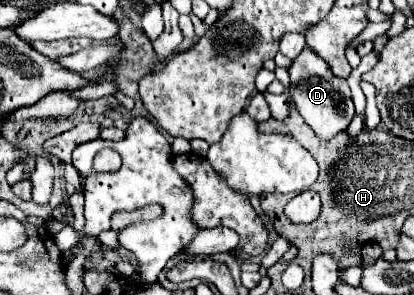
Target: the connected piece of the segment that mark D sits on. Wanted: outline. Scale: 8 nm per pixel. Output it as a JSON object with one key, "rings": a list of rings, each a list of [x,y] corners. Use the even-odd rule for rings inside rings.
{"rings":[[[305,48],[293,60],[289,68],[289,76],[291,76],[291,102],[295,102],[299,114],[315,130],[317,136],[329,140],[349,126],[349,122],[355,116],[355,106],[351,102],[347,80],[337,78],[327,66],[327,62],[321,60],[321,56],[315,56],[311,48]]]}

